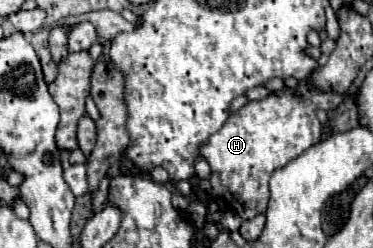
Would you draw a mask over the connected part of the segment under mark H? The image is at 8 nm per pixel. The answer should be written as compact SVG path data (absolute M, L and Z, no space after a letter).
M306 77L296 87L284 87L260 101L246 103L200 147L200 157L204 157L212 169L210 195L224 199L242 219L254 219L258 213L264 213L270 199L270 175L318 143L322 125L316 111L332 111L342 101L344 95L322 91L310 77Z

